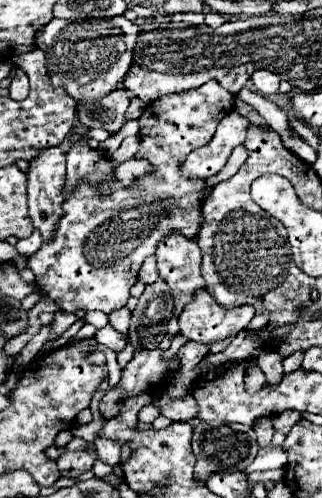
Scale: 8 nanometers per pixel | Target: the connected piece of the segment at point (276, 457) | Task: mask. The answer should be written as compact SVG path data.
M266 446L260 448L254 462L244 470L244 476L248 476L254 470L272 470L272 468L284 468L286 466L286 450L282 446Z

